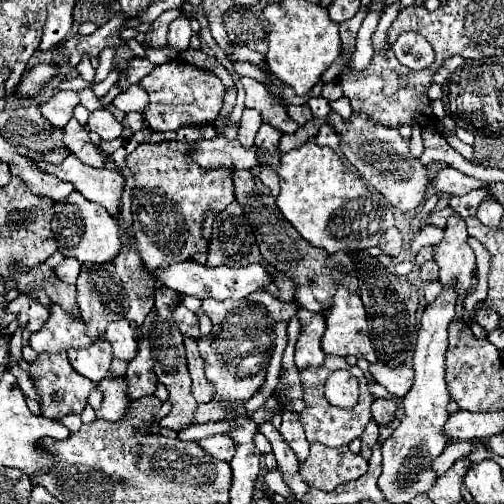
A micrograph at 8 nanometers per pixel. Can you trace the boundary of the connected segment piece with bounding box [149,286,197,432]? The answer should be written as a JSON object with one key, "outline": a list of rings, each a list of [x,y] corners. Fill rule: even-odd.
{"outline":[[[159,288],[155,292],[155,308],[157,308],[157,316],[151,324],[149,330],[149,342],[153,344],[153,360],[155,360],[155,374],[159,378],[161,384],[165,384],[165,388],[169,390],[169,400],[171,400],[171,412],[159,420],[161,426],[173,428],[175,432],[181,432],[183,428],[191,426],[195,422],[195,410],[197,410],[197,402],[191,394],[191,378],[189,378],[189,370],[187,370],[187,360],[185,360],[185,348],[183,348],[183,336],[171,316],[173,310],[169,310],[169,304],[181,302],[181,296],[177,296],[175,292],[169,292],[169,288]]]}

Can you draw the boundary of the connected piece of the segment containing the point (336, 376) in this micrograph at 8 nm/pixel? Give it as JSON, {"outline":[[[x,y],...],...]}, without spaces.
{"outline":[[[347,370],[333,372],[325,382],[325,396],[335,406],[354,406],[358,400],[358,382]]]}

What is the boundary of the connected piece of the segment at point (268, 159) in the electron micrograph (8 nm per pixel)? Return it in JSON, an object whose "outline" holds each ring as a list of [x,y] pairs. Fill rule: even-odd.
{"outline":[[[263,124],[257,132],[257,138],[255,138],[255,144],[257,148],[261,148],[261,152],[265,152],[263,156],[263,166],[271,166],[271,168],[277,168],[279,164],[279,156],[277,156],[277,144],[279,144],[279,138],[281,138],[281,130],[271,126],[271,124]]]}

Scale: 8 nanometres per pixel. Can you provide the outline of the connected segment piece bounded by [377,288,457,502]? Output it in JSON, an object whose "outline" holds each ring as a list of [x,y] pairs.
{"outline":[[[443,288],[441,296],[425,308],[421,318],[417,346],[413,352],[415,380],[413,388],[403,398],[405,418],[381,446],[383,472],[377,484],[389,502],[411,502],[415,496],[427,494],[439,478],[431,466],[433,460],[445,450],[449,442],[447,436],[443,434],[443,426],[449,418],[447,404],[451,400],[445,384],[445,350],[447,350],[447,326],[451,320],[457,318],[455,302],[457,296],[453,296],[453,290]]]}

